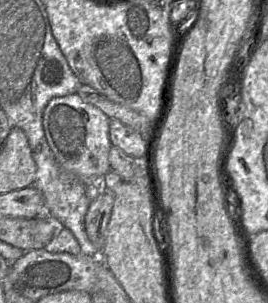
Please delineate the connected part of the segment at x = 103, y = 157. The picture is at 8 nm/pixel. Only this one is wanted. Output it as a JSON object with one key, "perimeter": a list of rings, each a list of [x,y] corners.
{"perimeter":[[[77,93],[54,97],[46,105],[42,125],[47,143],[59,166],[84,184],[110,170],[109,117],[96,106],[84,102]]]}

